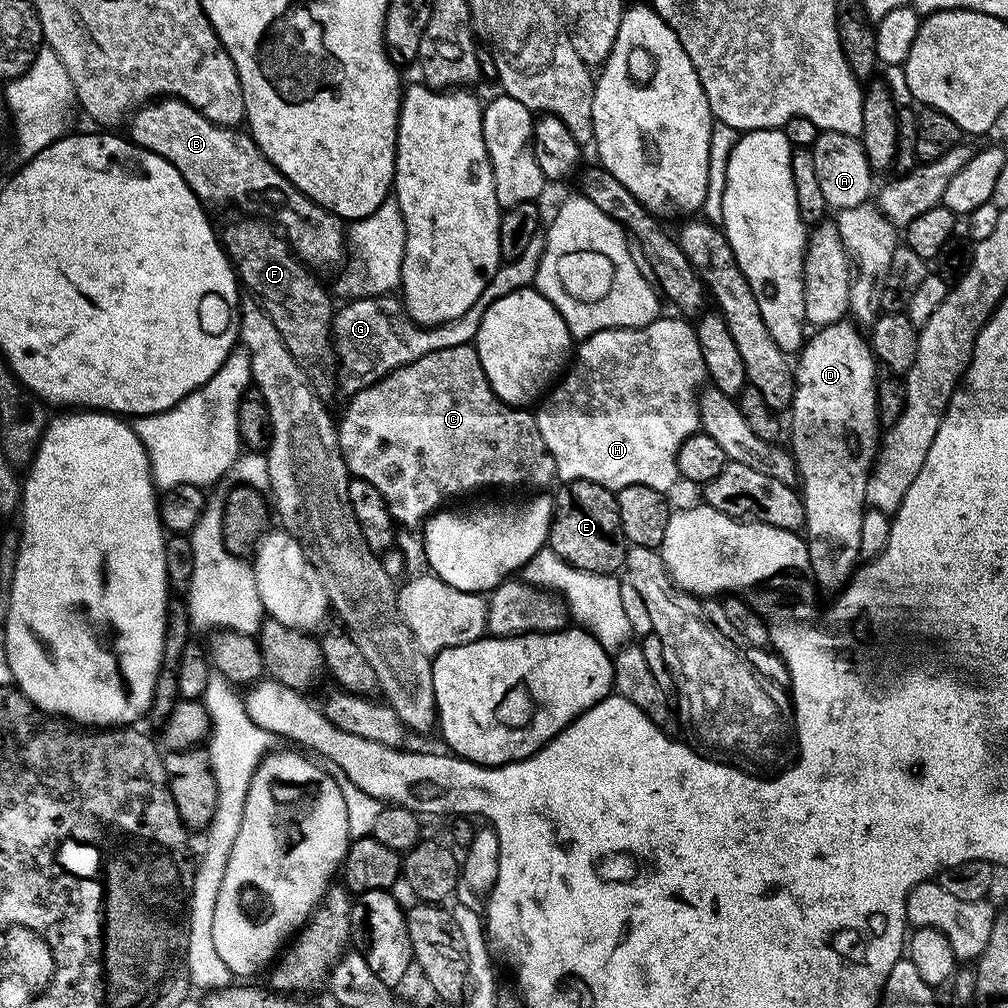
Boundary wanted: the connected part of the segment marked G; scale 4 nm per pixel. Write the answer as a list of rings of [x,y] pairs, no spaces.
[[[543,235],[535,236],[526,246],[526,250],[520,257],[513,260],[504,260],[500,267],[496,269],[495,274],[486,281],[482,294],[466,314],[454,318],[445,324],[434,324],[425,326],[417,324],[408,314],[407,308],[395,295],[385,294],[382,296],[362,296],[349,299],[345,308],[337,307],[332,317],[332,338],[334,341],[334,351],[338,361],[338,384],[345,393],[361,392],[363,388],[370,387],[371,384],[377,384],[382,378],[386,378],[394,370],[430,354],[434,350],[450,350],[450,346],[462,346],[463,344],[472,344],[478,334],[478,326],[482,326],[482,317],[486,315],[486,310],[498,302],[498,298],[506,298],[506,294],[514,294],[523,288],[531,288],[536,283],[538,266],[544,253]]]

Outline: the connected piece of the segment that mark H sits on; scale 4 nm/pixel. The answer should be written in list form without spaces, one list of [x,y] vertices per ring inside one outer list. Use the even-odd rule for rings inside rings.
[[[684,318],[664,319],[652,320],[645,328],[604,328],[601,332],[595,332],[592,336],[579,341],[574,352],[574,359],[567,371],[563,373],[562,381],[564,380],[564,384],[557,383],[543,397],[539,407],[535,409],[534,415],[538,422],[538,430],[542,434],[542,442],[546,442],[550,454],[554,454],[556,474],[561,481],[589,480],[598,486],[613,490],[641,484],[665,494],[671,493],[671,488],[675,486],[676,480],[678,481],[680,476],[680,471],[676,465],[678,450],[682,446],[682,442],[686,442],[686,438],[690,438],[694,433],[701,431],[698,387],[696,388],[696,384],[701,383],[700,385],[703,385],[705,383],[708,371],[702,362],[702,350],[698,346],[695,327]]]

